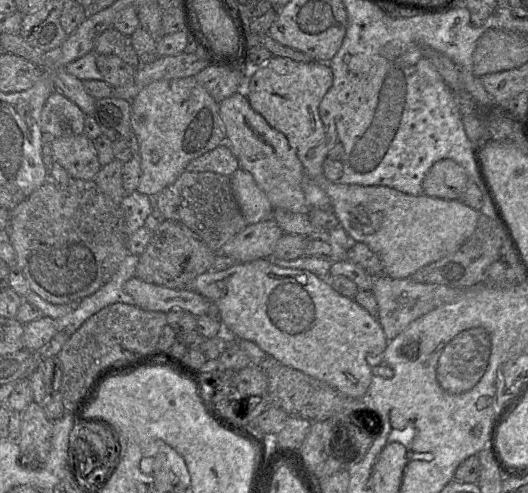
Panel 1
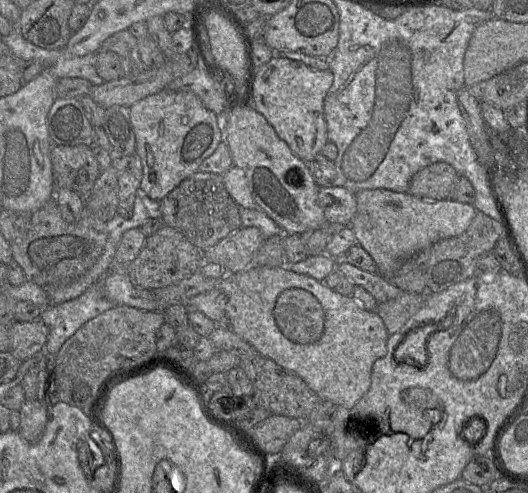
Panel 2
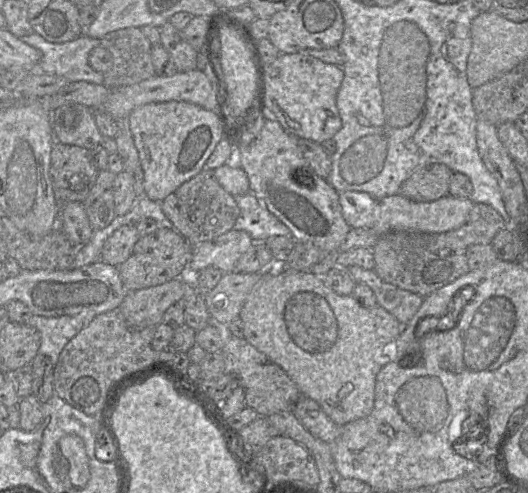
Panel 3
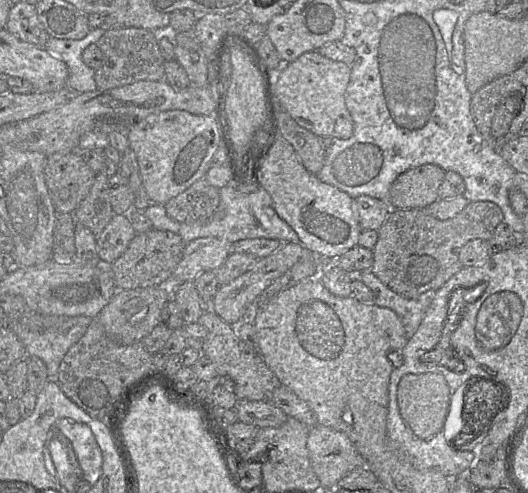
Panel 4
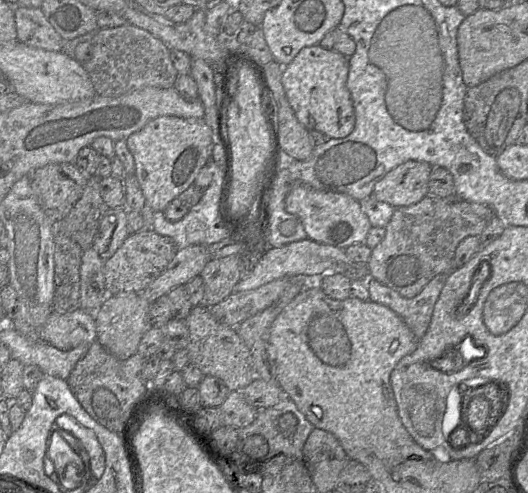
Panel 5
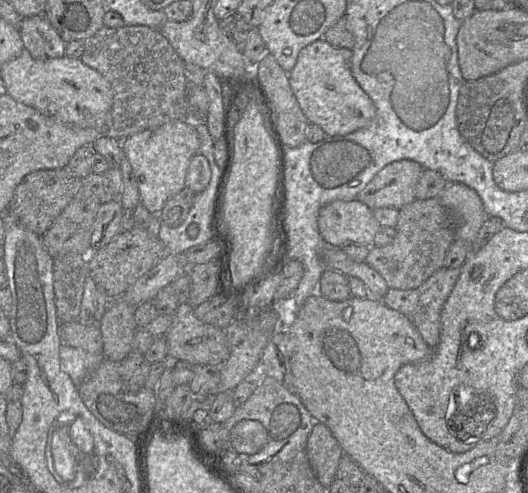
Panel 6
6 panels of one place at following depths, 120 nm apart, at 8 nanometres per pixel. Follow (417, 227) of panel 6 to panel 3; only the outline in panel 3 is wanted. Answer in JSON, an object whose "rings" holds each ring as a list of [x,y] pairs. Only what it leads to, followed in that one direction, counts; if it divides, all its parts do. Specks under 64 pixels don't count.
{"rings":[[[475,203],[466,222],[458,229],[443,233],[396,230],[378,236],[371,249],[373,270],[383,281],[425,298],[467,274],[468,248],[478,244],[491,245],[494,236],[503,228],[505,221],[492,206]]]}

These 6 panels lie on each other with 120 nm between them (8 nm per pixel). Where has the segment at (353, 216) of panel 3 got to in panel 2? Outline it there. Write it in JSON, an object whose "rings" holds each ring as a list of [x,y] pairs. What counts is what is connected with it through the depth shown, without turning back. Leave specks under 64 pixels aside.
{"rings":[[[320,186],[318,200],[329,223],[350,226],[357,210],[355,193],[341,186]]]}

